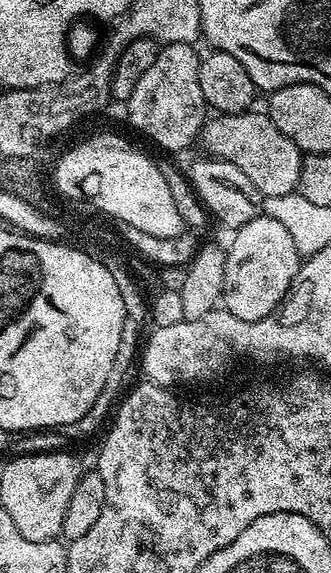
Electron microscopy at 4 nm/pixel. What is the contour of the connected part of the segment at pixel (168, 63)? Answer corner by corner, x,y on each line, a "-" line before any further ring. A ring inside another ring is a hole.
169,42
167,44
161,45
158,56
154,60
154,64
149,70
147,70
147,72
142,75
142,80
138,80
138,85
134,88
134,96
130,96
130,100
126,104
128,118
130,121
132,121
133,128
136,130
141,130
141,132
144,133
150,141
157,142
157,144
160,145
164,150
186,149
187,146
195,140
195,138
197,141
197,139
201,137
204,128
204,123
206,121
206,113
204,114
204,110
206,111
206,103
204,97
202,96
202,80
199,79
201,55
199,53
196,54
196,48
197,47
195,45
189,44
187,42

